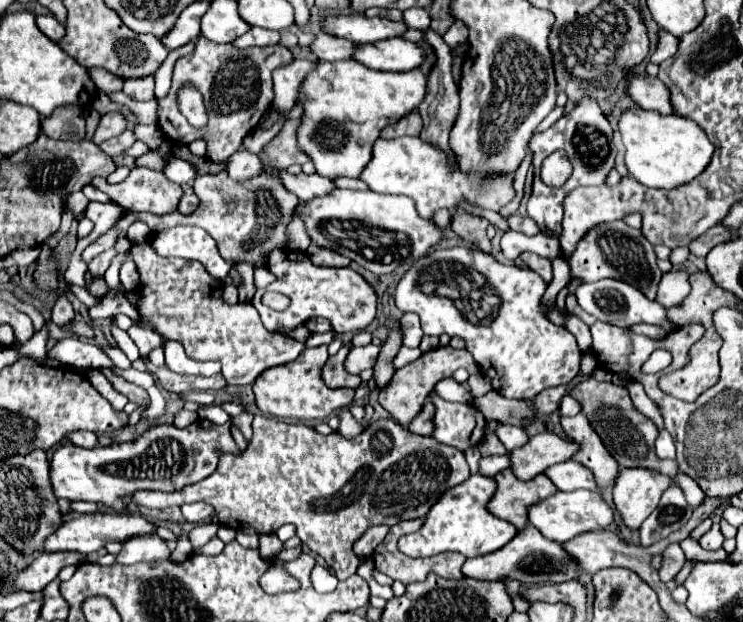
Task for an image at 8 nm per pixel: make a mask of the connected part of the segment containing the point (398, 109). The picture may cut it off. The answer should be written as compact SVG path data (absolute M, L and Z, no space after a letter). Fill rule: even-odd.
M317 61L317 67L311 73L307 73L305 81L299 87L297 103L303 107L303 115L297 127L297 145L301 151L307 153L307 157L313 163L333 163L333 177L337 175L359 177L363 167L371 159L371 147L373 141L379 137L379 131L385 125L395 123L403 115L417 109L425 97L425 87L427 77L419 69L405 73L383 73L371 71L357 61L335 61L335 63Z

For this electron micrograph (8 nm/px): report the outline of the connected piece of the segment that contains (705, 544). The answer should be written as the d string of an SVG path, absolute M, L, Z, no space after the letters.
M713 523L713 527L699 539L699 545L706 550L717 550L723 547L723 541L725 541L725 537L723 537L723 533L721 533L721 529L719 529L719 523Z

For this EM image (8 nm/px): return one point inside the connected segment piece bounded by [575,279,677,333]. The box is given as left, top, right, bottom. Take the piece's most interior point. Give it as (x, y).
(615, 302)

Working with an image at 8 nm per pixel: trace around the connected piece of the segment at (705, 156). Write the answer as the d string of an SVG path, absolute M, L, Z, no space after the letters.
M633 107L621 113L617 129L625 145L625 165L631 177L635 177L645 187L673 189L689 183L709 165L713 155L713 145L709 143L703 129L695 121L677 115L663 117L661 113Z

